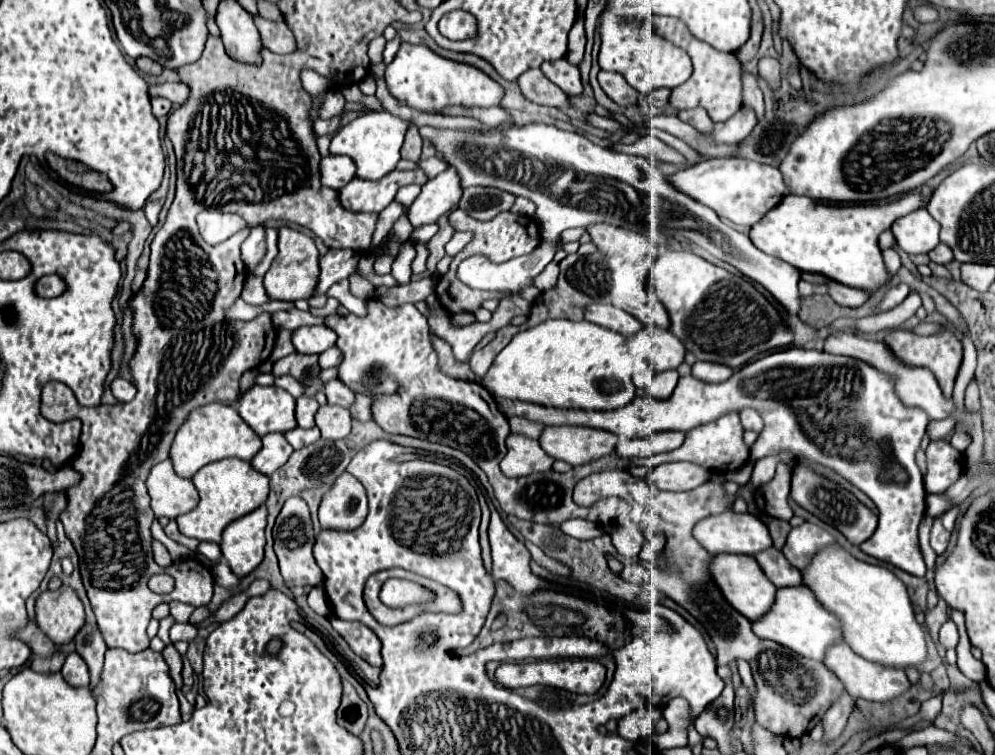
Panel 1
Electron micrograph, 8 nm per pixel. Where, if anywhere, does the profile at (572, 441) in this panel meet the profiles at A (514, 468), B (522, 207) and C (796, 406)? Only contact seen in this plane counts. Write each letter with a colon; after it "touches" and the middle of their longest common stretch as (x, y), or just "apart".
A: touches (545, 450)
B: apart
C: touches (583, 426)

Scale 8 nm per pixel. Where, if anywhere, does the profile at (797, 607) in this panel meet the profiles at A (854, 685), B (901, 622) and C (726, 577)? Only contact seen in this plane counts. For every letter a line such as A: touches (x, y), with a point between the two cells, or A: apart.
A: touches (830, 646)
B: touches (825, 609)
C: touches (769, 607)

